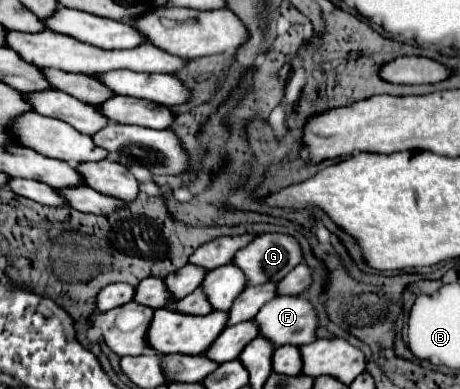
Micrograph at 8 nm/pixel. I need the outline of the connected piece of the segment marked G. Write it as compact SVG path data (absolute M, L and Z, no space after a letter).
M263 234L241 248L231 264L245 274L247 288L263 282L279 282L297 264L301 264L301 246L287 234Z

